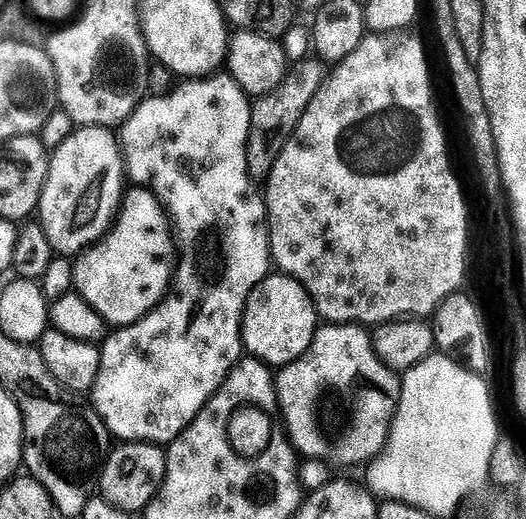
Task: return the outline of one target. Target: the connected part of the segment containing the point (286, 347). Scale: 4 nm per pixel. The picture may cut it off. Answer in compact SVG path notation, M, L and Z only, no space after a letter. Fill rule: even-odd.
M281 272L271 273L248 296L246 310L242 314L242 345L247 355L253 356L259 362L269 364L274 368L281 368L296 361L312 344L314 334L320 329L318 310L308 296L306 289L294 278Z

